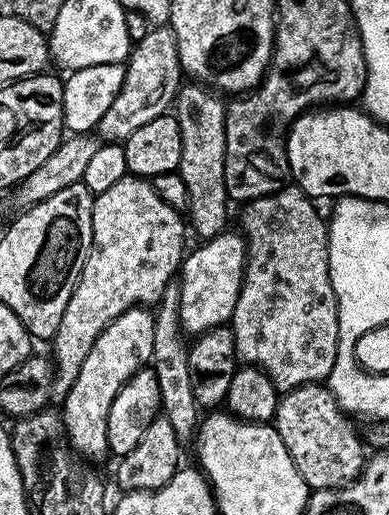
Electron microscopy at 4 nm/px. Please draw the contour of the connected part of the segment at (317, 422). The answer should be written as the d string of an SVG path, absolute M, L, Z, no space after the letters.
M325 383L305 384L289 389L279 399L272 427L280 434L296 470L311 489L340 488L358 478L364 467L364 440L354 429L337 398Z

